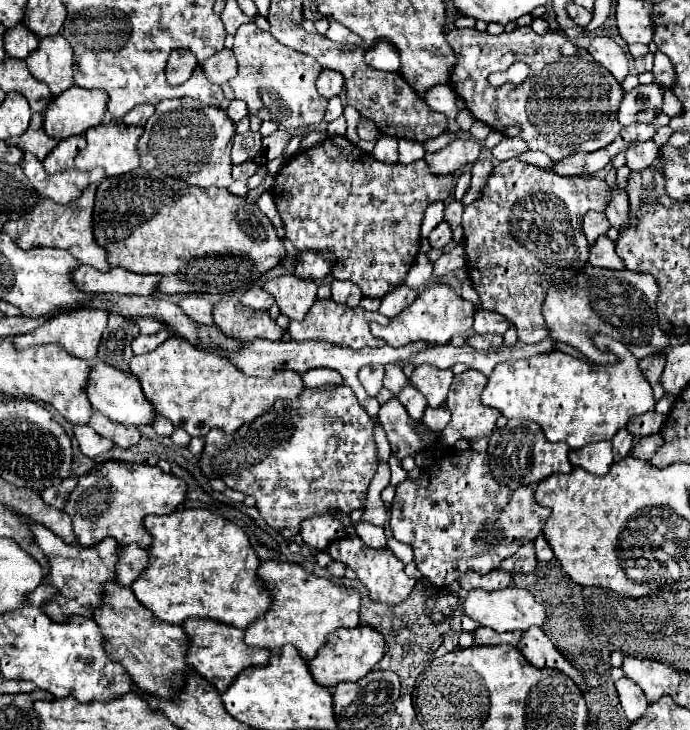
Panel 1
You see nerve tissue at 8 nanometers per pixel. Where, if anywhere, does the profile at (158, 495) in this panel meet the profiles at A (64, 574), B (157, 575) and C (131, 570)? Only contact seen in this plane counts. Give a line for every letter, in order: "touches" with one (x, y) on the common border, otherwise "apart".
A: touches (100, 540)
B: touches (154, 514)
C: touches (134, 544)

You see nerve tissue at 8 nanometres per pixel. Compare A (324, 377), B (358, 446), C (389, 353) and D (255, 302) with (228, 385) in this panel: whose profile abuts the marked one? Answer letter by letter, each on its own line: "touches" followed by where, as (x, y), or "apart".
A: touches (301, 380)
B: touches (254, 419)
C: touches (244, 372)
D: apart

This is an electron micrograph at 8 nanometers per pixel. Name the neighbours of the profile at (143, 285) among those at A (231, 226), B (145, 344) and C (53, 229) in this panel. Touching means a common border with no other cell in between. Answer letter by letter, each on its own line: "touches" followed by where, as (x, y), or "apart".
A: touches (142, 274)
B: apart
C: touches (95, 268)

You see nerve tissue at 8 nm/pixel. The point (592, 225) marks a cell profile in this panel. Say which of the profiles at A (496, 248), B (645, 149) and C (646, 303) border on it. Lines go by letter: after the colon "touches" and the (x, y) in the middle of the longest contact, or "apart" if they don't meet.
A: touches (582, 224)
B: apart
C: apart

